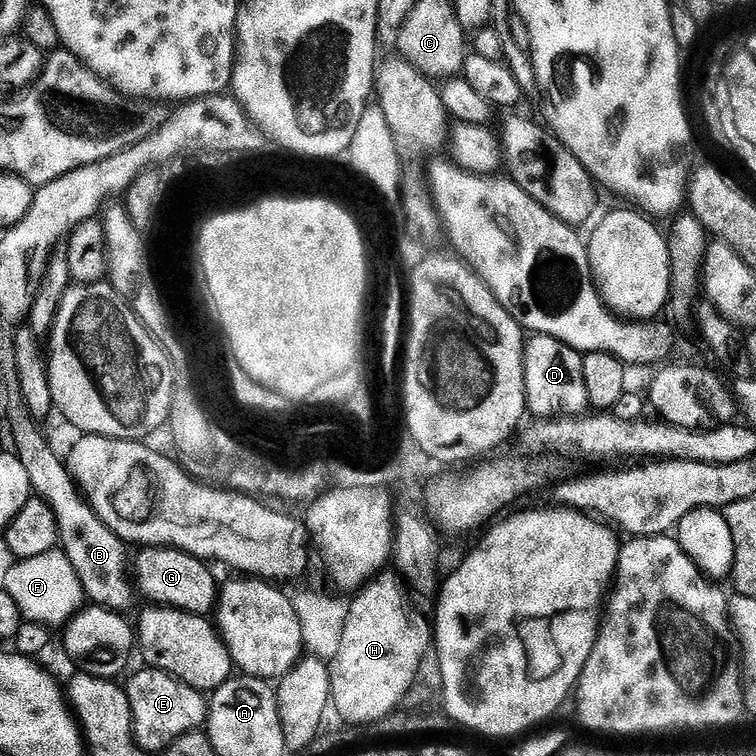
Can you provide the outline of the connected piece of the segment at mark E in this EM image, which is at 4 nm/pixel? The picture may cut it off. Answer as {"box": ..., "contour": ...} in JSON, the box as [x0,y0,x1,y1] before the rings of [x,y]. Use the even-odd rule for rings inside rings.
{"box":[126,667,209,753],"contour":[[[141,667],[141,672],[136,672],[126,683],[126,691],[130,698],[130,710],[132,711],[132,733],[136,736],[136,743],[144,749],[145,753],[163,753],[164,749],[171,746],[175,740],[182,738],[188,732],[194,732],[205,727],[208,719],[209,701],[205,693],[197,688],[191,688],[176,680],[170,674],[166,674],[157,668]]]}

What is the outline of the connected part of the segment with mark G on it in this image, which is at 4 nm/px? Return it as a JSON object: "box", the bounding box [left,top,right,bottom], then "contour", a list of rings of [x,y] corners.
{"box":[134,547,218,616],"contour":[[[145,547],[141,552],[144,553],[134,560],[134,580],[139,591],[144,591],[152,599],[149,601],[153,605],[180,608],[195,616],[208,616],[217,607],[218,583],[205,561],[178,548]]]}

